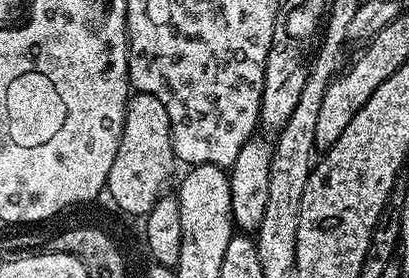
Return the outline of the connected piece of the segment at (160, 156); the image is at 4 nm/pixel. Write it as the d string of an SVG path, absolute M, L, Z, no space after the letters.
M132 92L127 99L123 127L119 130L119 145L113 155L113 167L109 167L106 196L111 196L120 214L145 216L164 192L163 184L170 179L170 169L176 168L176 165L169 115L161 99L157 99L157 95Z

